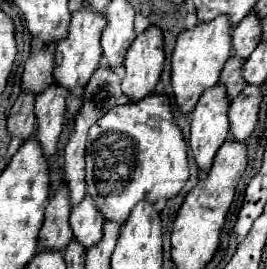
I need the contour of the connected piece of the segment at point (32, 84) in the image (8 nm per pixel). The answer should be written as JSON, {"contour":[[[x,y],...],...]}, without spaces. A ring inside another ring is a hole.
{"contour":[[[39,47],[33,49],[31,57],[25,61],[25,71],[23,71],[23,89],[29,89],[33,93],[41,93],[53,83],[53,67],[55,67],[55,57],[51,53],[51,47]]]}

